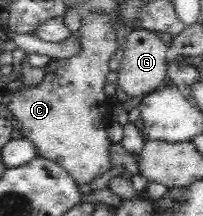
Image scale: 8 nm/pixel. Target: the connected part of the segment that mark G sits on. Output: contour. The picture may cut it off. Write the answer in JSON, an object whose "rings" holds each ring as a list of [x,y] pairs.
{"rings":[[[135,30],[127,35],[115,84],[118,86],[121,99],[146,97],[163,85],[167,75],[167,59],[170,57],[170,53],[167,46],[153,34],[153,31]]]}

